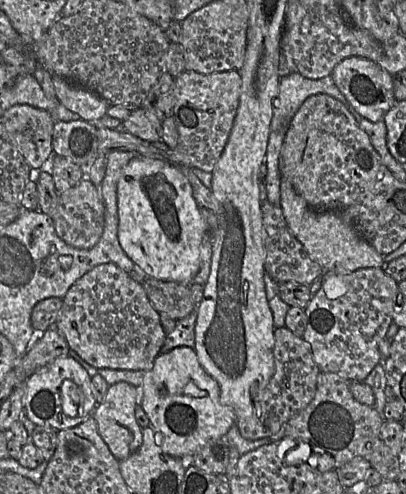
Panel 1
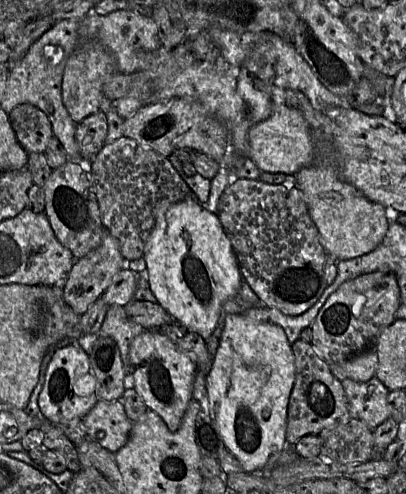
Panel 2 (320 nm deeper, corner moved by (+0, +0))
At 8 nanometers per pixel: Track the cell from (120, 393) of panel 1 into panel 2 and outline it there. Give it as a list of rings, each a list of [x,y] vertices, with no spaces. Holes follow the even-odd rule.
[[[98,400],[82,419],[88,438],[113,453],[128,442],[133,426],[121,400]]]

